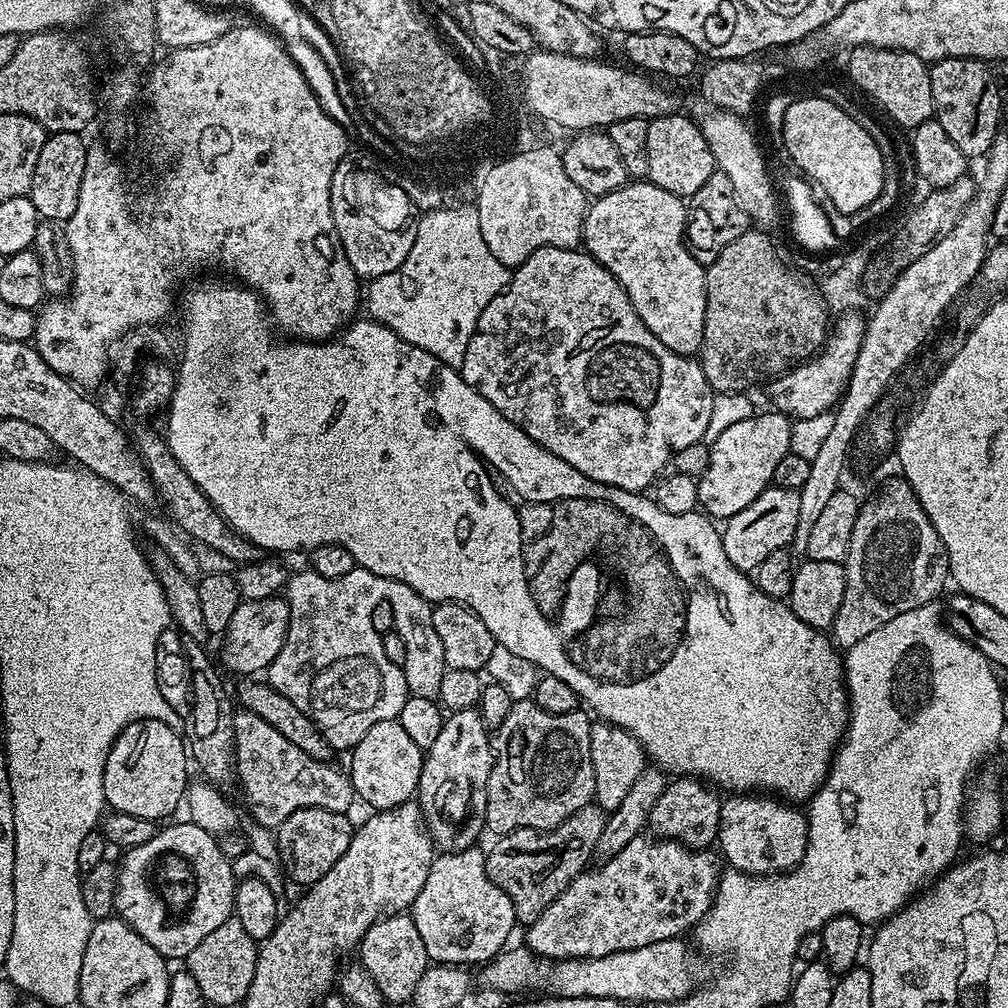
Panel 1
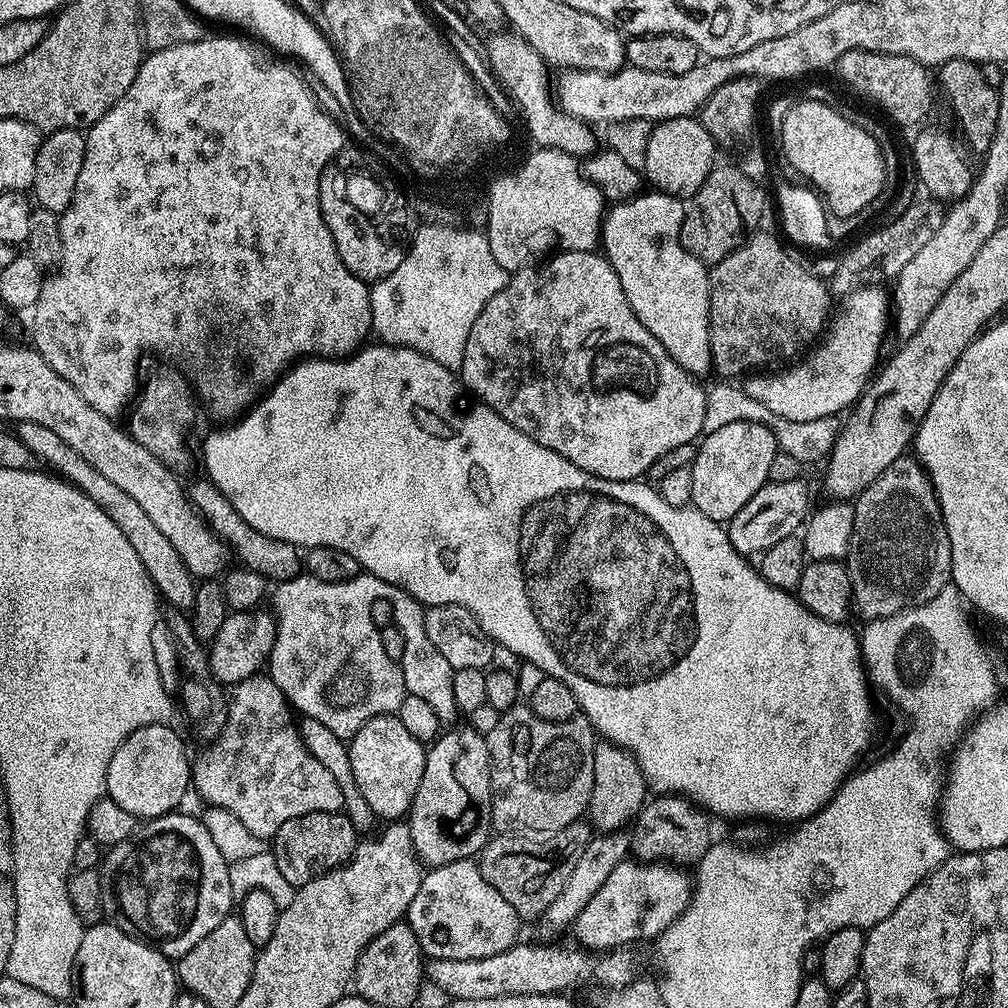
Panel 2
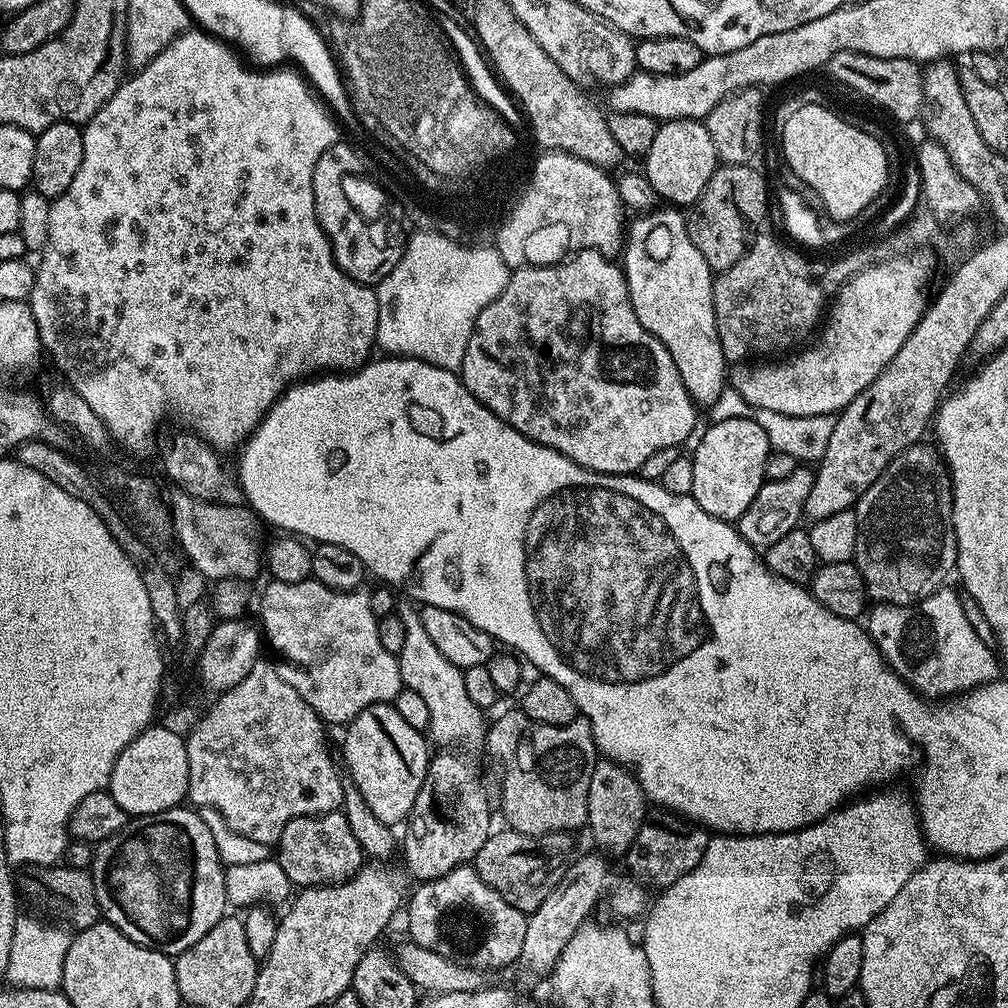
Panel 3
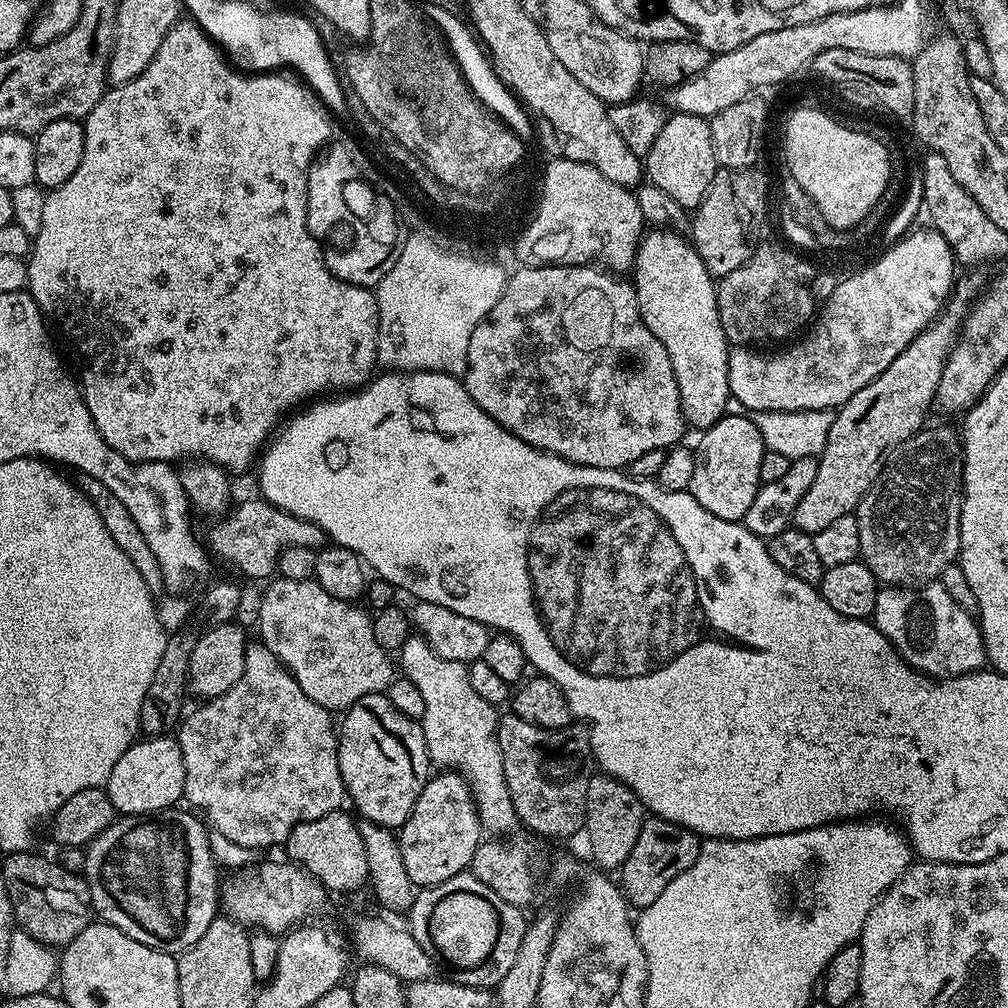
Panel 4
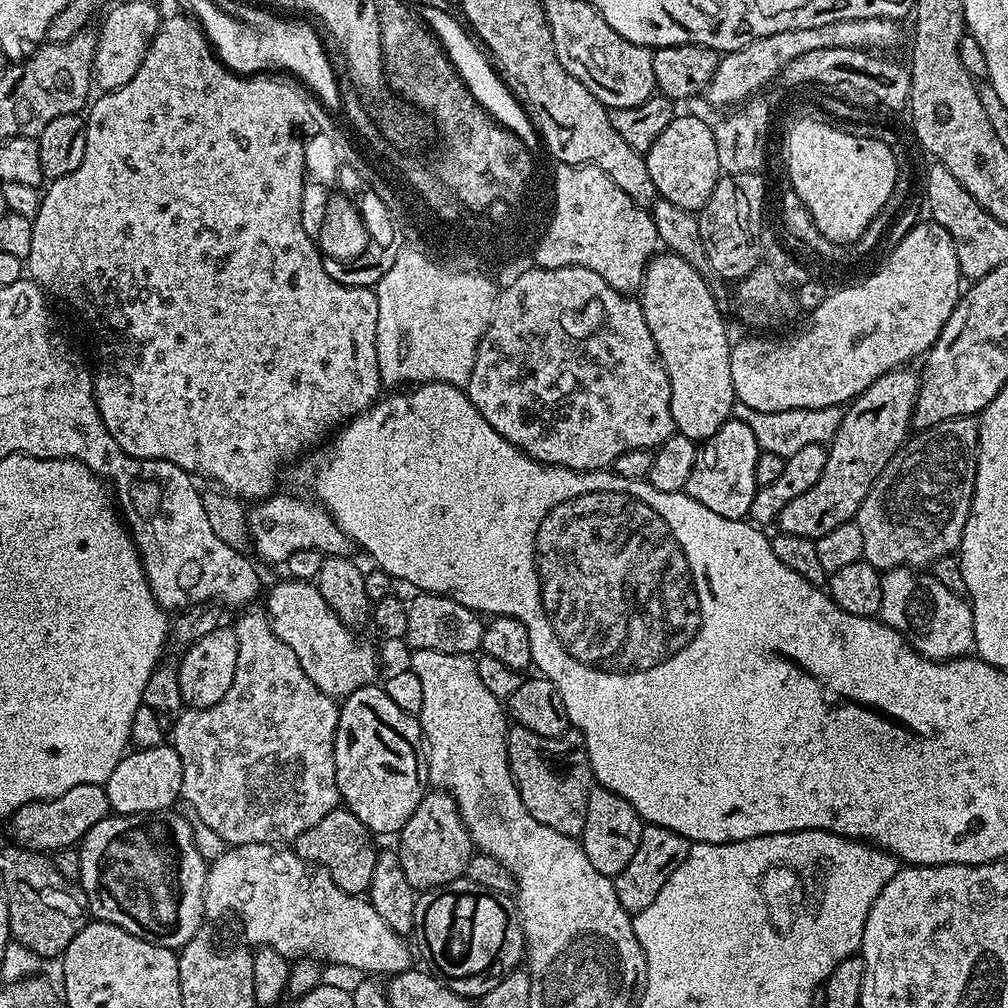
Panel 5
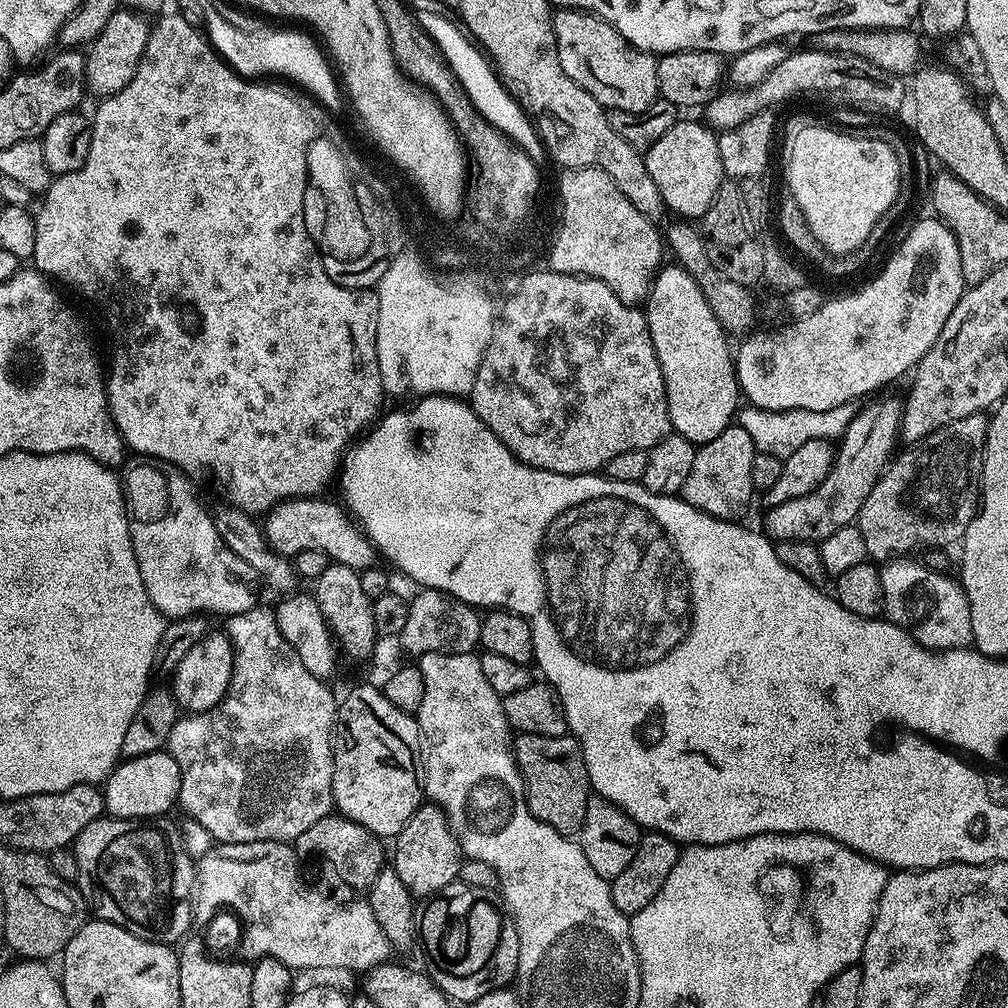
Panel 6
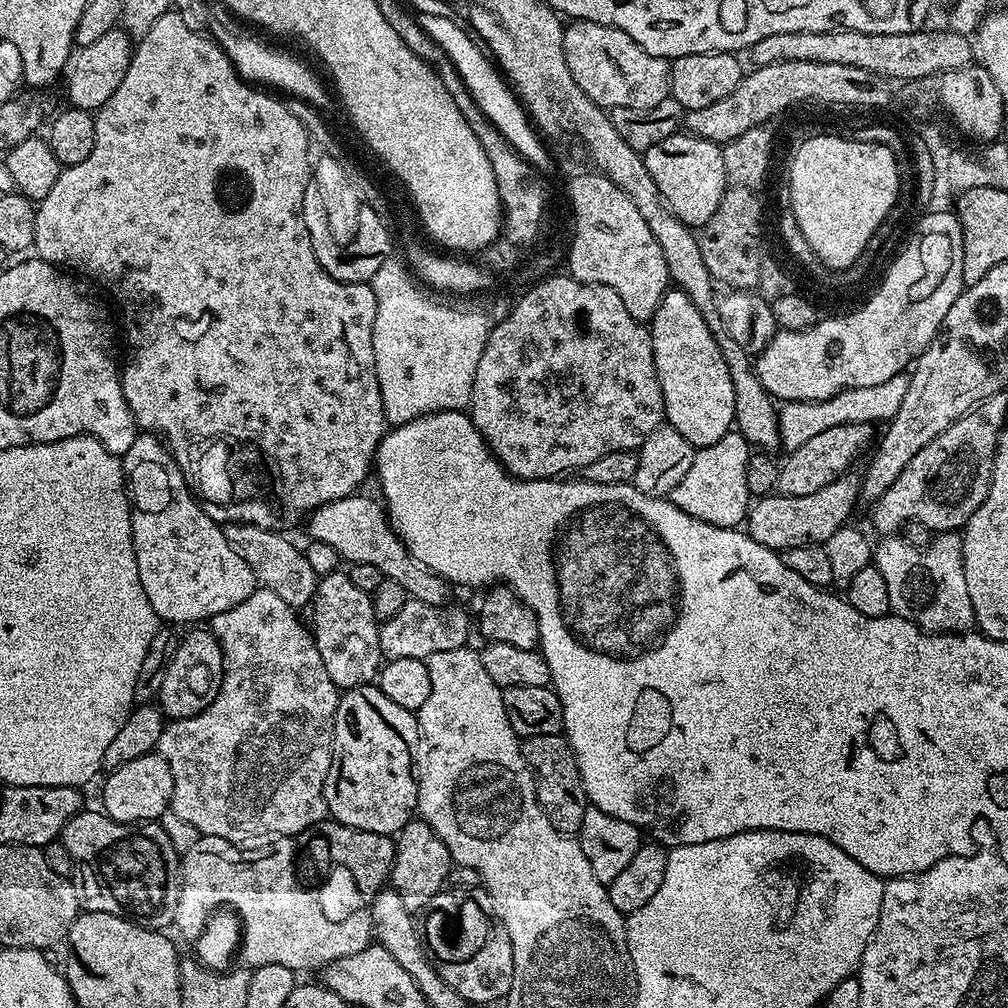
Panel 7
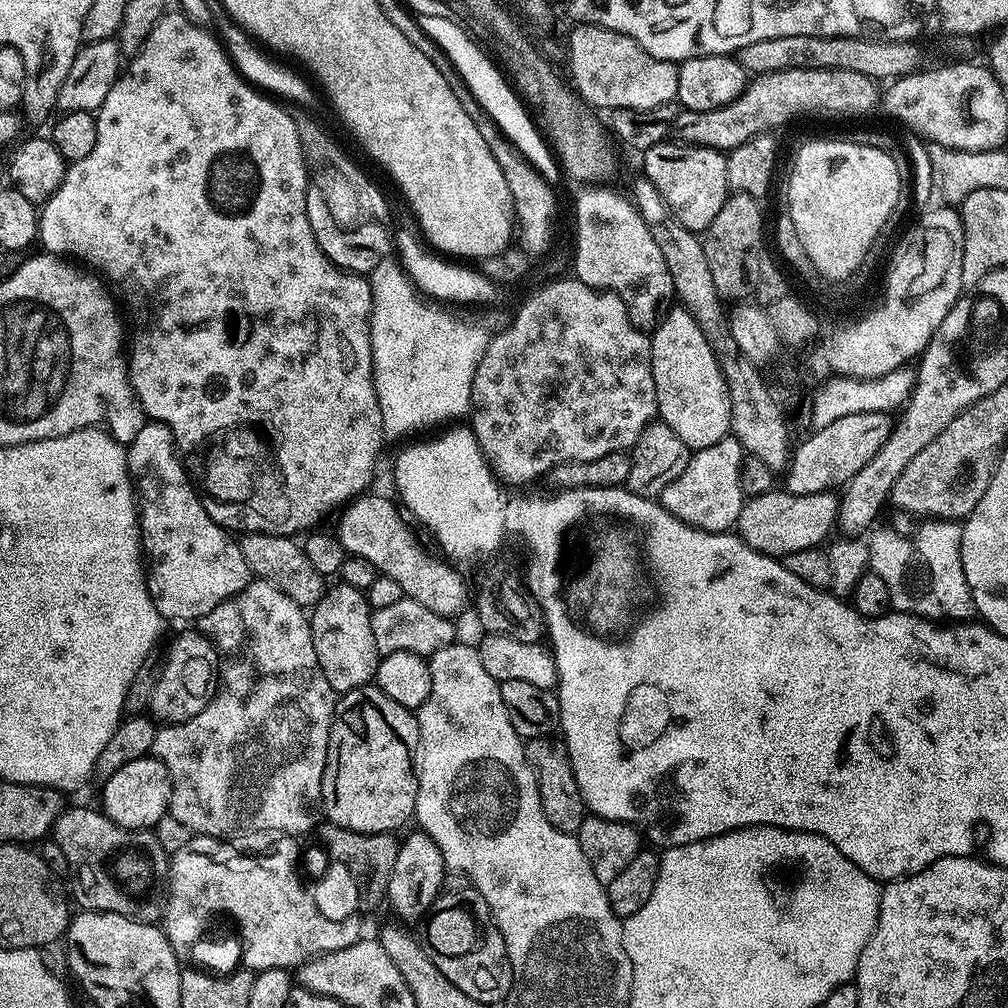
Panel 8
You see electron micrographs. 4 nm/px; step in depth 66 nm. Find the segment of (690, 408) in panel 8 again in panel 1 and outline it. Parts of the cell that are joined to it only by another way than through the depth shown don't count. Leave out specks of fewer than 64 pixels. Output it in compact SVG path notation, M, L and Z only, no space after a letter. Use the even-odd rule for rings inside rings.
M629 182L605 196L595 197L584 215L583 247L626 290L638 318L670 350L679 356L695 357L702 346L702 334L706 322L705 265L700 264L688 249L684 226L688 223L688 210L681 197L662 190L651 182Z

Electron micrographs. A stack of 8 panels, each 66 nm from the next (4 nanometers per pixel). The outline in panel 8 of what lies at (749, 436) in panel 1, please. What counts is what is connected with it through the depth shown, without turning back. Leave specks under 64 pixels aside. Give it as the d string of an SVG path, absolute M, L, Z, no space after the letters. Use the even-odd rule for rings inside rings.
M729 434L714 446L695 449L689 455L686 470L660 491L658 503L674 518L700 532L728 532L735 529L736 519L746 499L740 485L740 468L746 459L744 447Z

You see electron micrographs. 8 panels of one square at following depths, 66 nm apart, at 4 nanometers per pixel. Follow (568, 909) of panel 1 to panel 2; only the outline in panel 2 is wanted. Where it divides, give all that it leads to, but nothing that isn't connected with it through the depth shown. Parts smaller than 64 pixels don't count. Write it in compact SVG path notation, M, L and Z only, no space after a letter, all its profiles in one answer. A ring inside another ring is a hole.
M626 858L614 870L610 870L610 878L602 882L602 886L582 906L574 925L576 932L575 943L584 950L620 950L631 940L648 940L659 937L675 922L680 915L688 909L688 904L692 901L692 889L694 880L691 875L688 876L683 867L667 862L637 862L635 859Z

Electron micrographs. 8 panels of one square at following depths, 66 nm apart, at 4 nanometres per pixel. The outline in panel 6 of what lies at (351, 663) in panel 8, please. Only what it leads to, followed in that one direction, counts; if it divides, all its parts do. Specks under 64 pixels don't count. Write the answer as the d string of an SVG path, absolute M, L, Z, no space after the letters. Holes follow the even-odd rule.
M329 563L326 570L322 570L322 574L314 582L314 597L321 608L321 613L328 626L331 635L334 637L335 643L338 645L339 651L345 652L352 660L364 660L376 648L376 640L378 641L378 633L374 626L374 614L372 613L372 599L362 590L362 582L360 581L360 573L350 566L342 566L341 564Z

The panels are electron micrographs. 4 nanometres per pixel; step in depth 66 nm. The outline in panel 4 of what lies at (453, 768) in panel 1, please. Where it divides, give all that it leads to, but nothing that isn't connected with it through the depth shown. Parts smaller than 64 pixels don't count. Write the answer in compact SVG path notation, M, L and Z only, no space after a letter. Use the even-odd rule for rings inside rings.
M451 770L436 775L424 784L410 818L398 832L406 874L410 874L412 883L420 890L446 882L459 872L469 871L474 850L482 839L476 803L472 801L467 780L459 772Z

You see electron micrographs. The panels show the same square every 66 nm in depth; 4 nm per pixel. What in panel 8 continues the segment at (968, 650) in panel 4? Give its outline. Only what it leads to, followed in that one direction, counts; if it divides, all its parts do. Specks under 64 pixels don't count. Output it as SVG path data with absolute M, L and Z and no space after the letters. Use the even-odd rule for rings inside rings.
M939 518L921 524L924 525L912 536L912 561L908 568L904 568L903 534L892 528L877 527L866 540L869 569L886 582L895 611L923 616L933 622L971 621L974 616L972 595L960 557L961 525Z

